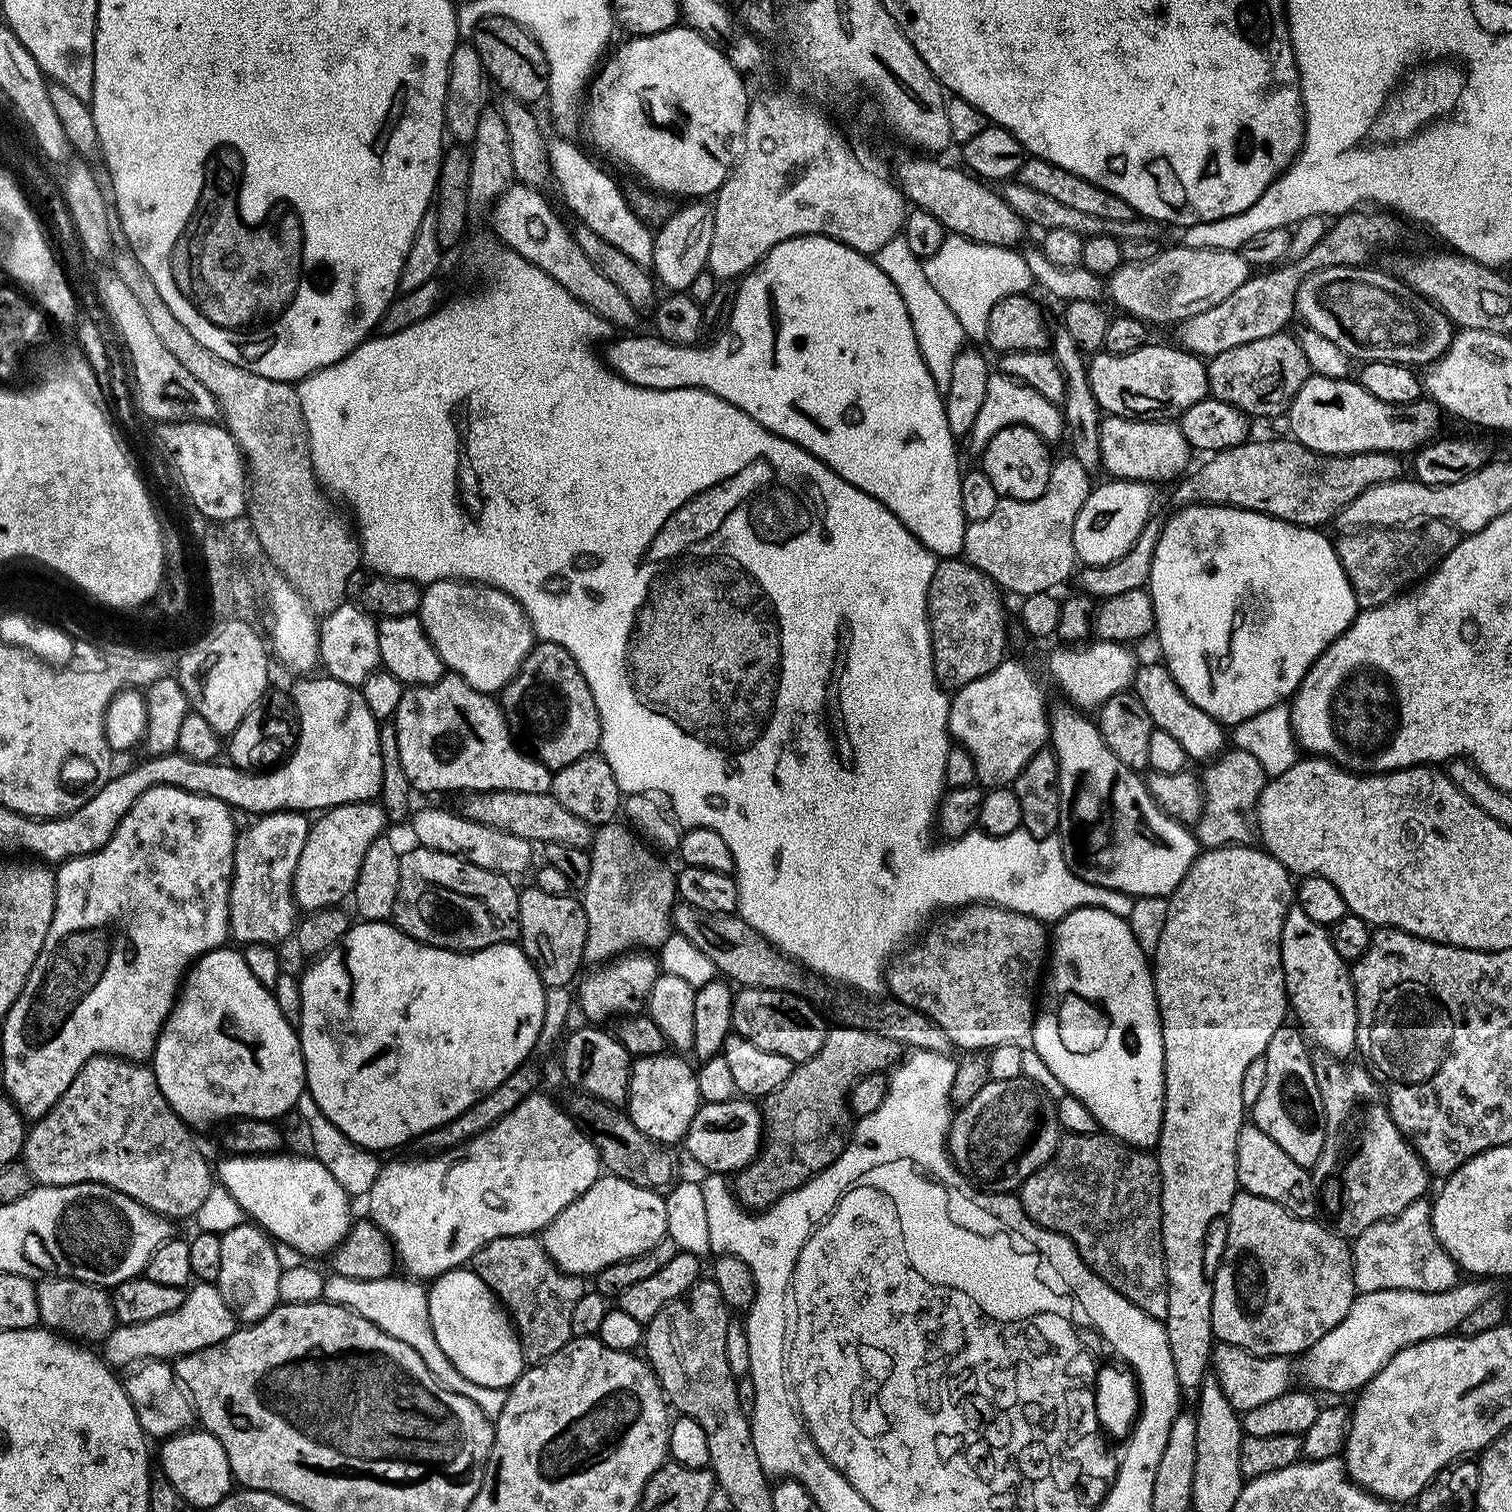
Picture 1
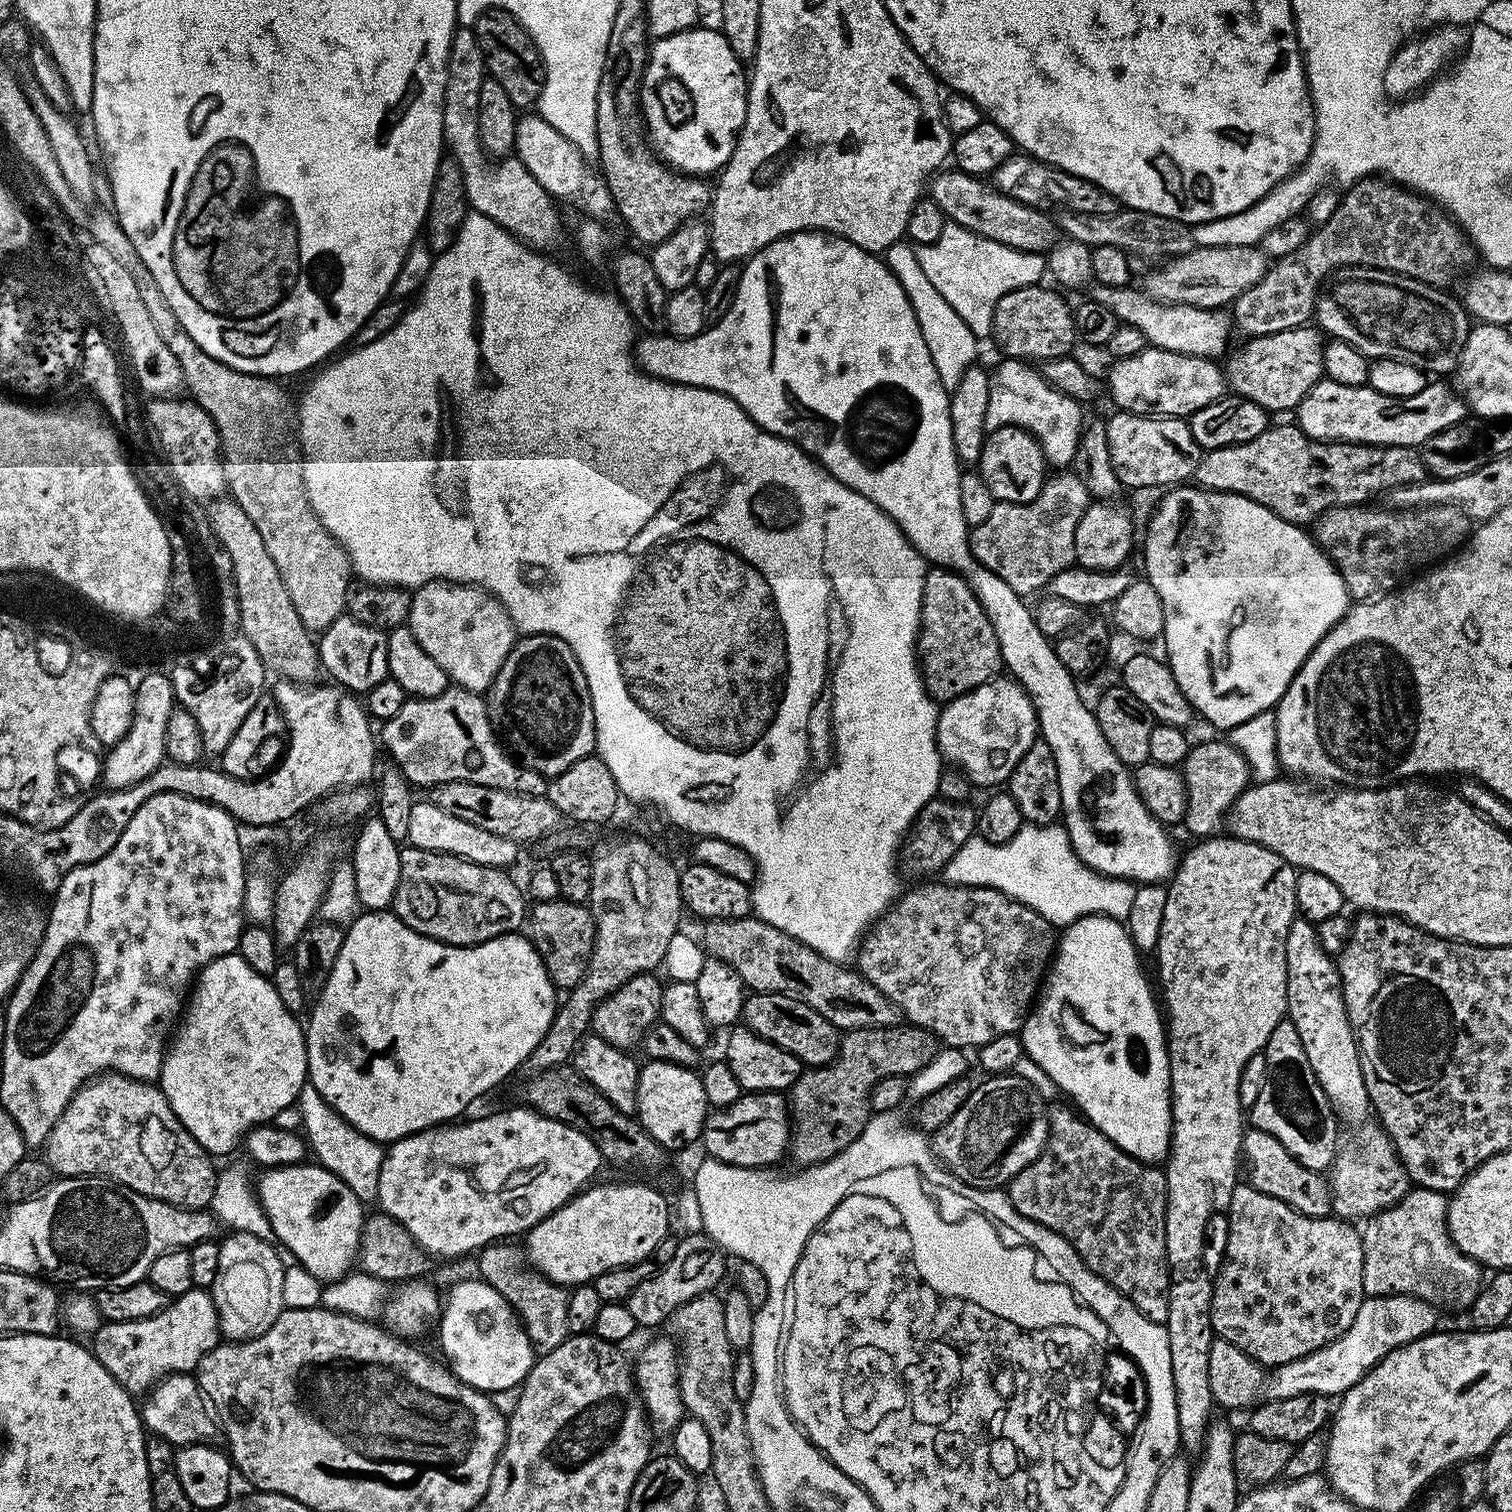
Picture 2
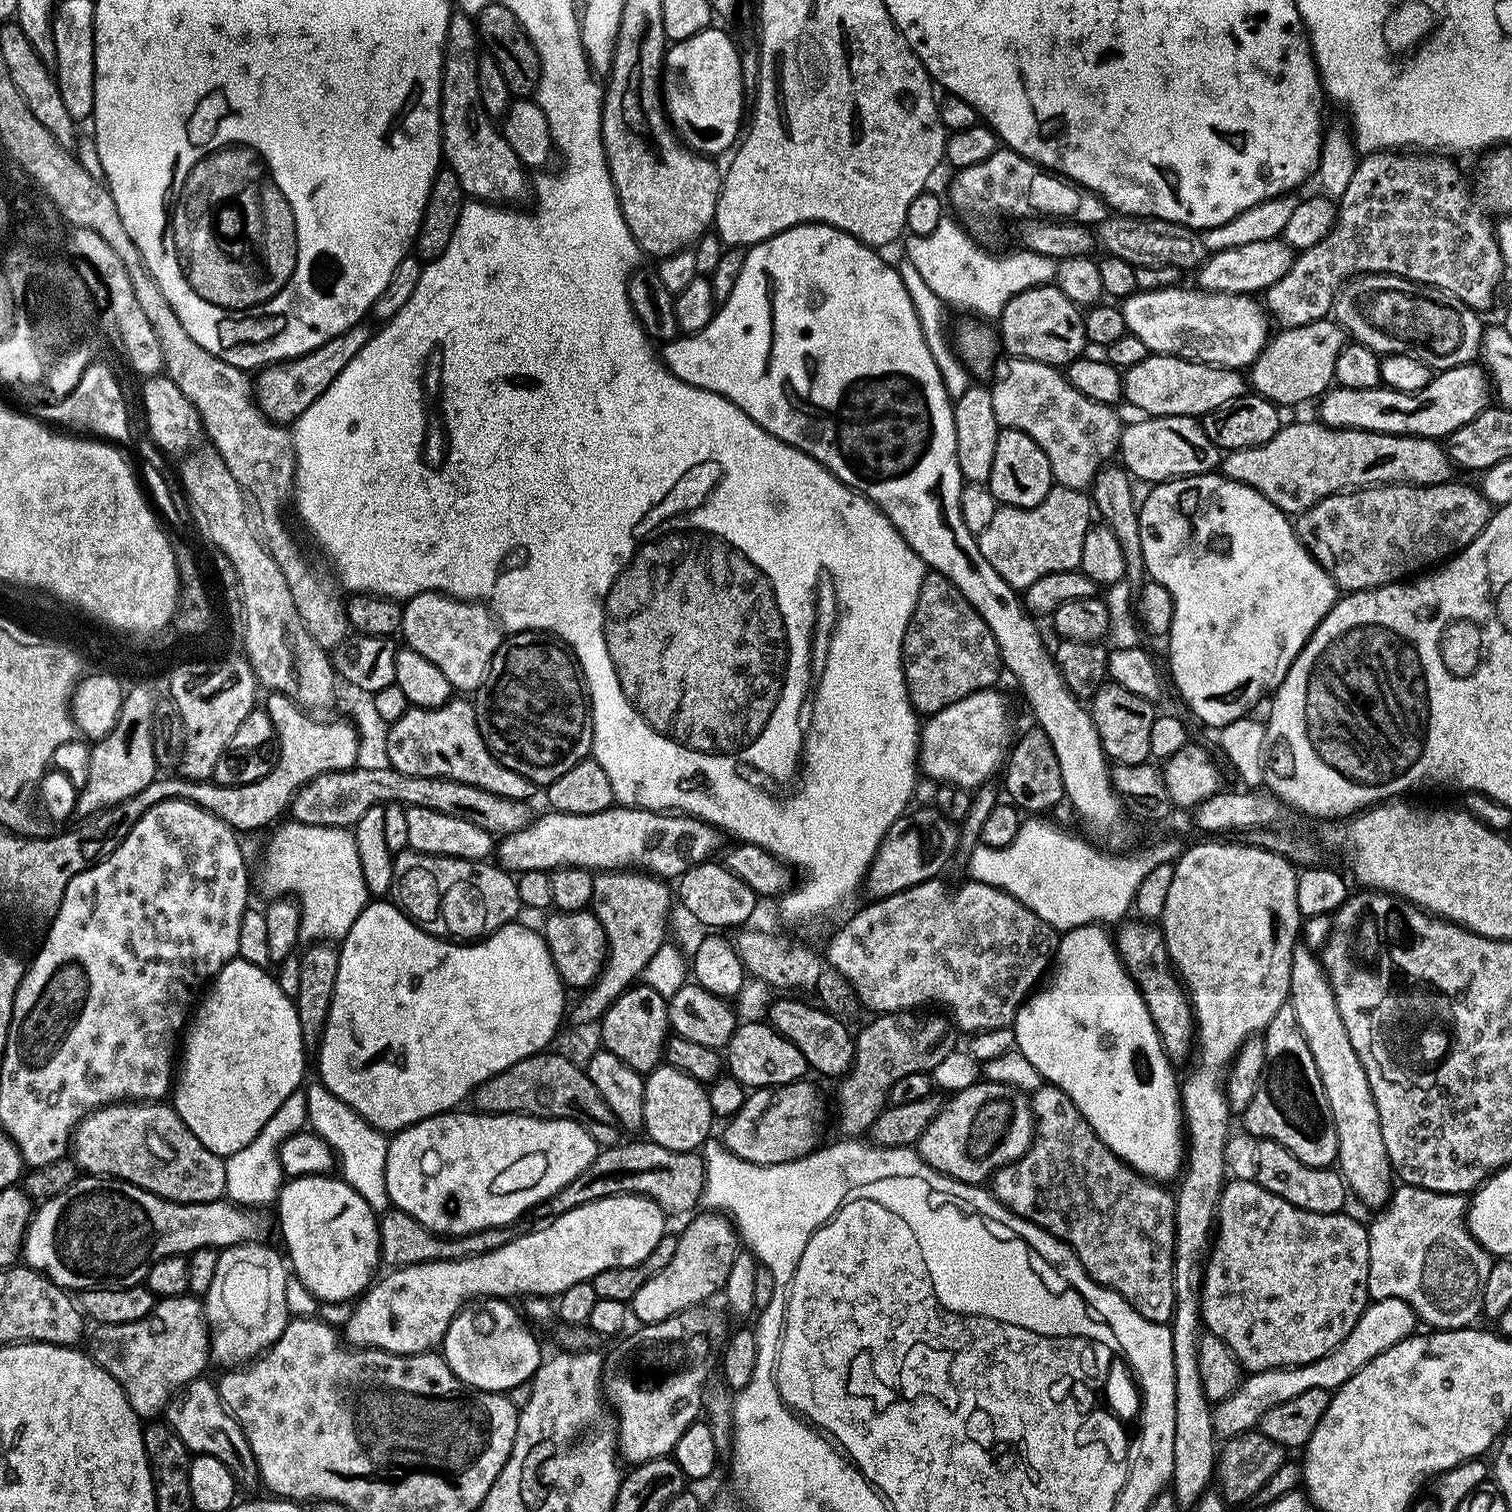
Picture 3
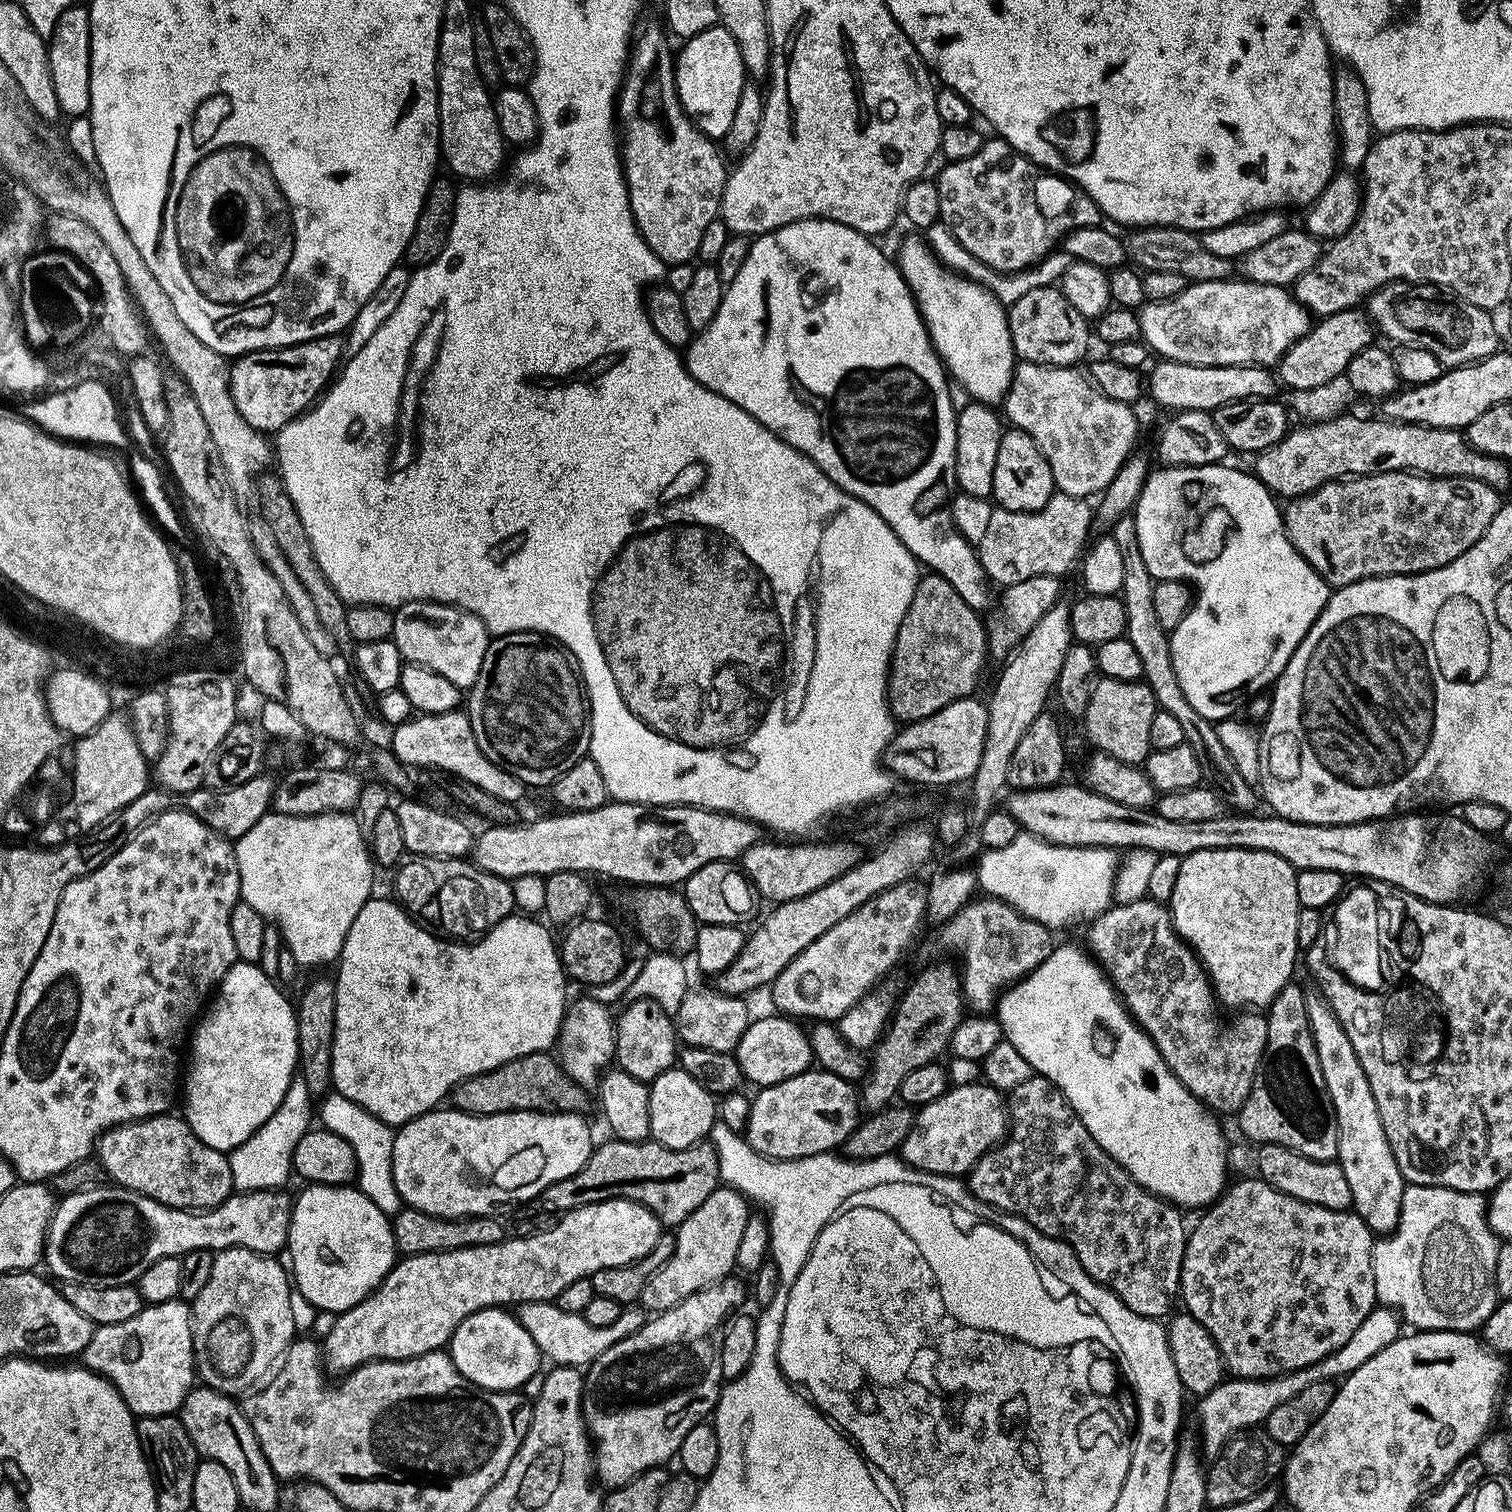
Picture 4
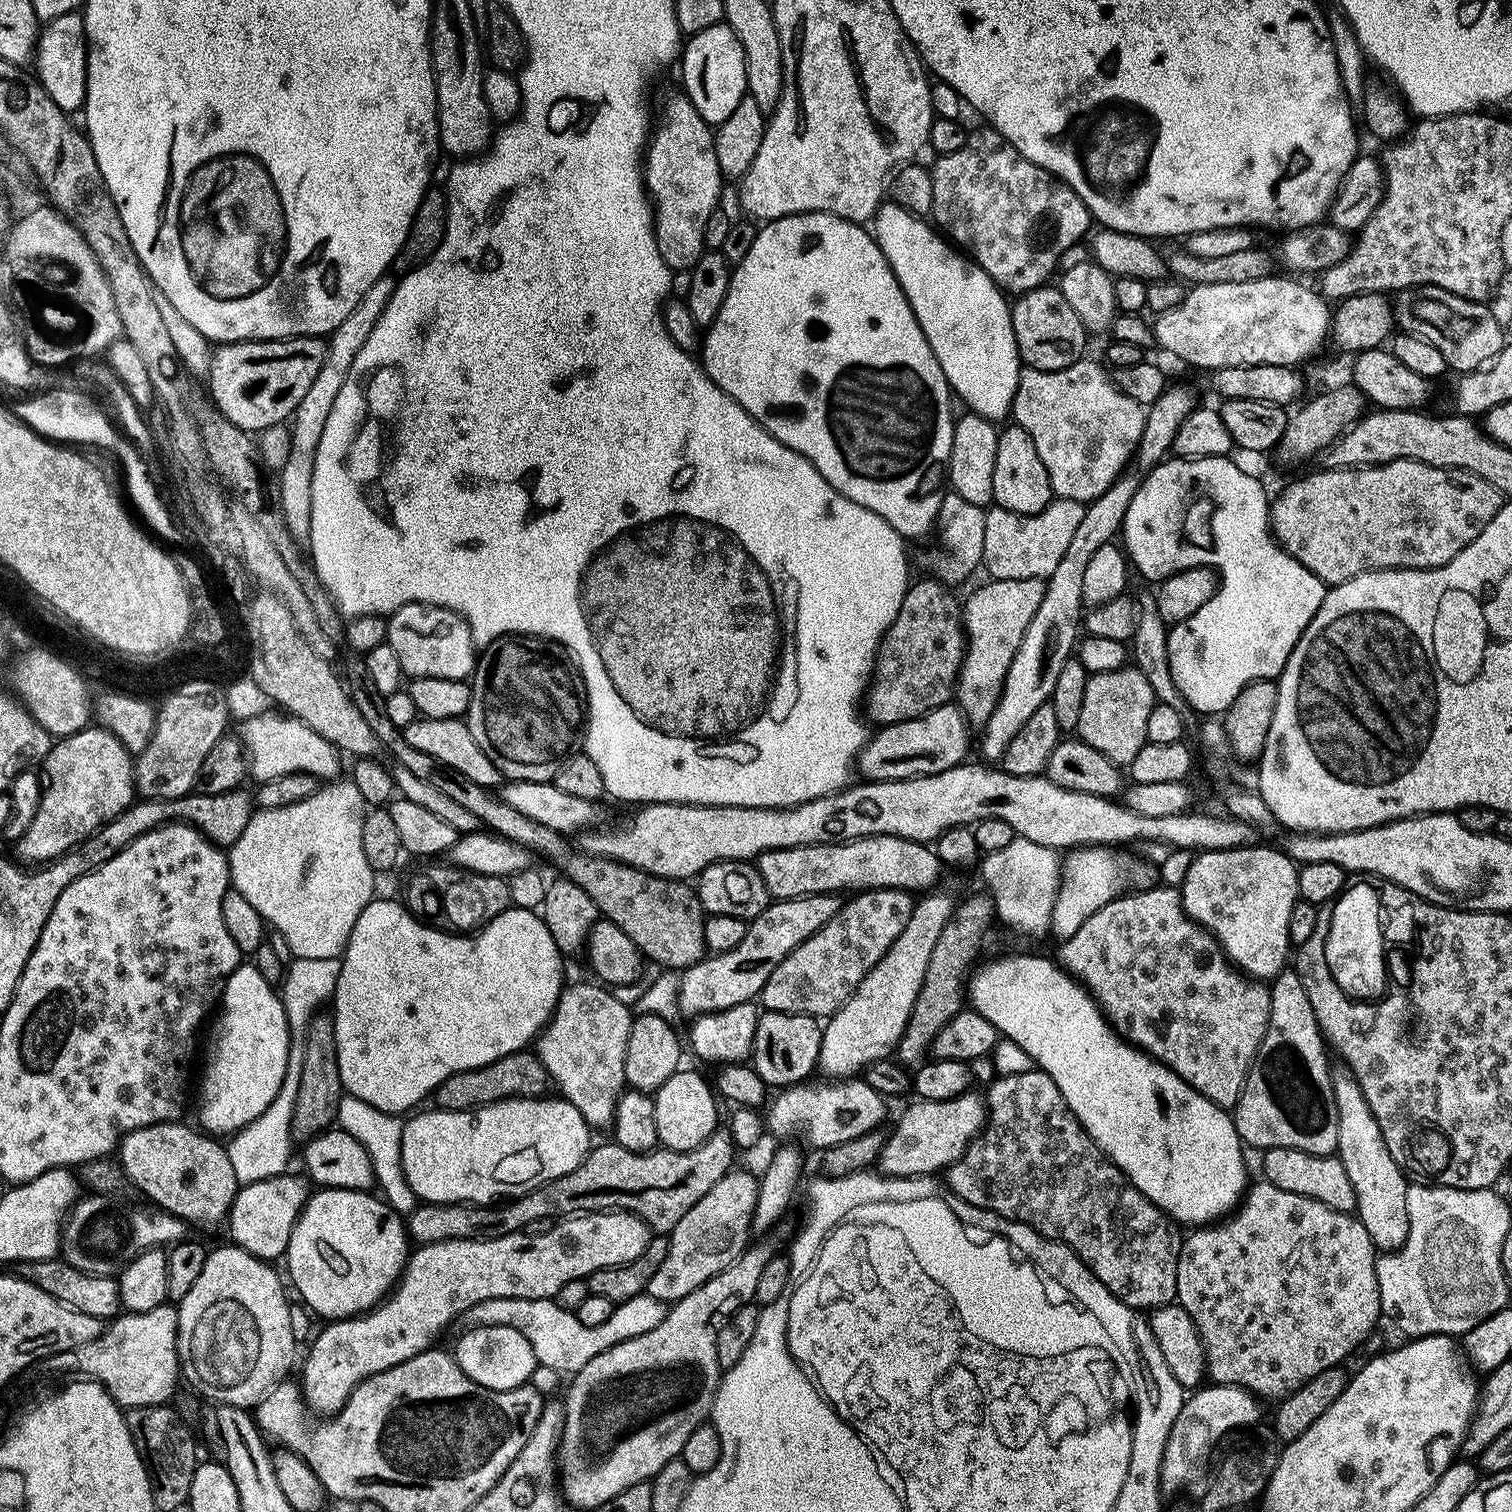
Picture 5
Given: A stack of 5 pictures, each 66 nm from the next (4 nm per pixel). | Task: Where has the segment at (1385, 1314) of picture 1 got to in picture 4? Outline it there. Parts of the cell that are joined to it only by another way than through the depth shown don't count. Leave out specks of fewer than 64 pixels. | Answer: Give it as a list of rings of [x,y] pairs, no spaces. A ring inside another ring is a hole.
[[[1377,1306],[1372,1309],[1372,1313],[1354,1330],[1354,1335],[1350,1337],[1350,1342],[1342,1346],[1334,1354],[1322,1358],[1317,1364],[1306,1366],[1302,1370],[1287,1372],[1281,1376],[1273,1376],[1271,1380],[1242,1380],[1239,1378],[1228,1378],[1219,1384],[1210,1394],[1199,1397],[1200,1404],[1200,1432],[1198,1443],[1202,1449],[1202,1456],[1205,1461],[1217,1460],[1224,1445],[1233,1439],[1237,1434],[1245,1430],[1252,1430],[1255,1426],[1263,1425],[1266,1418],[1270,1418],[1270,1413],[1282,1402],[1294,1398],[1310,1382],[1319,1380],[1339,1381],[1345,1376],[1349,1376],[1362,1362],[1367,1362],[1369,1358],[1374,1358],[1378,1350],[1386,1350],[1390,1342],[1394,1342],[1402,1335],[1402,1320],[1391,1308]]]

